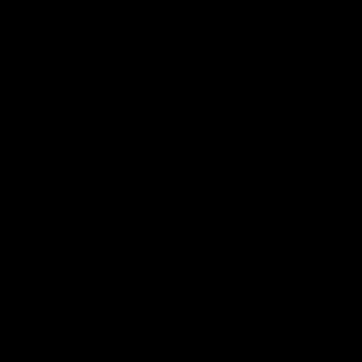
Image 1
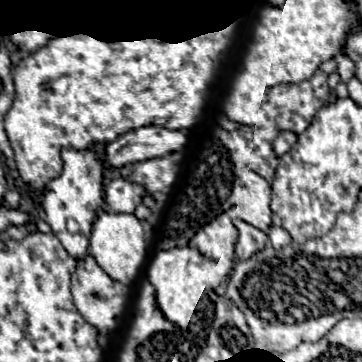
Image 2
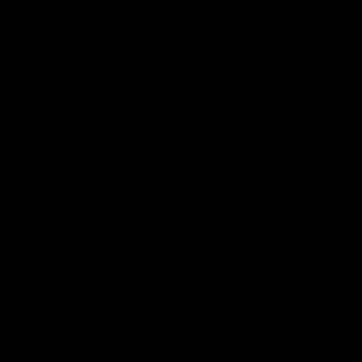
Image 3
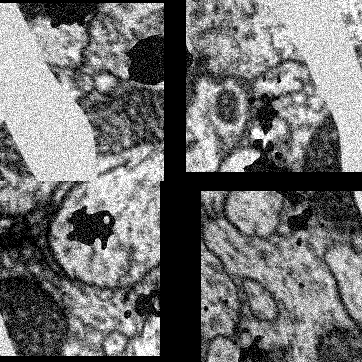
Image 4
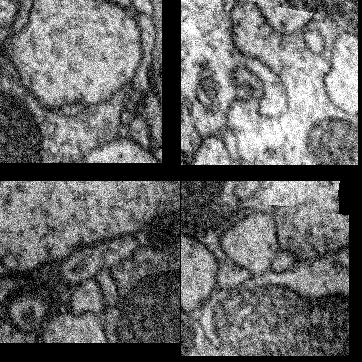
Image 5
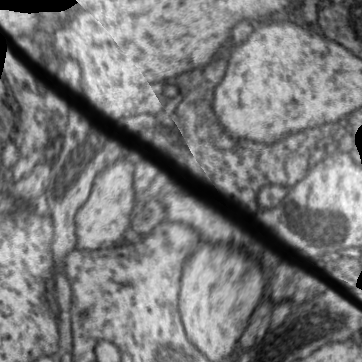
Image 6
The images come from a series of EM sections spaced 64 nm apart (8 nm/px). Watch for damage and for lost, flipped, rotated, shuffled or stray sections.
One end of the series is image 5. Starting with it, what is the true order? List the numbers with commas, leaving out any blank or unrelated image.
5, 2, 4, 6

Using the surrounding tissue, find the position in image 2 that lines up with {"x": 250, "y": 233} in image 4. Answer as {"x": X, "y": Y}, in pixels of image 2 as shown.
{"x": 118, "y": 281}

